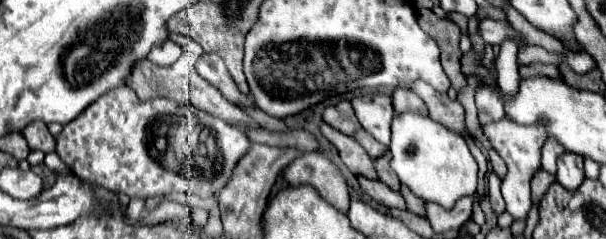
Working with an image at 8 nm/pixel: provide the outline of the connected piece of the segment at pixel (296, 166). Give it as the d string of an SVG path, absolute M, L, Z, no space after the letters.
M301 154L297 156L285 170L285 180L291 186L311 184L319 190L323 198L327 198L339 212L349 212L349 188L343 172L335 162L325 158L325 154Z

